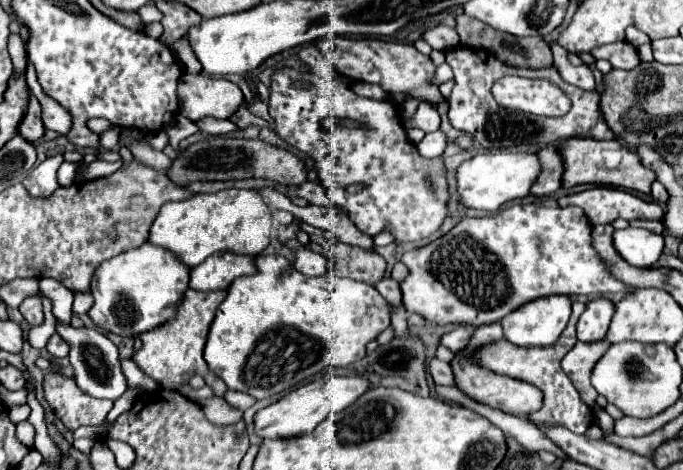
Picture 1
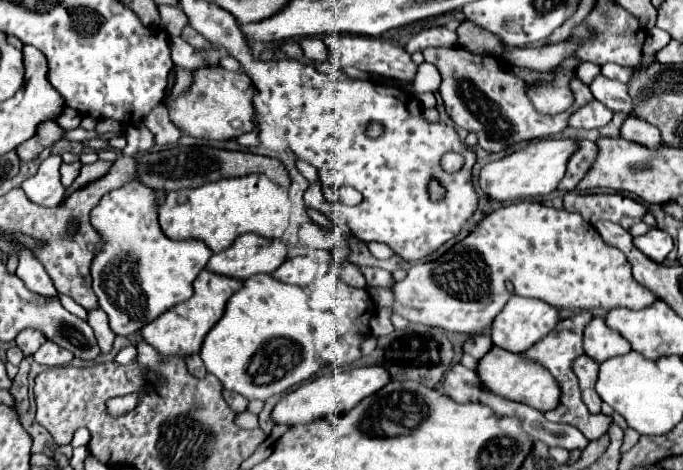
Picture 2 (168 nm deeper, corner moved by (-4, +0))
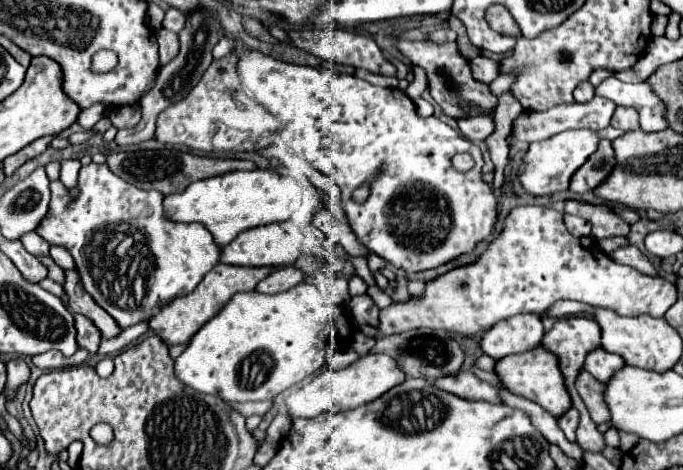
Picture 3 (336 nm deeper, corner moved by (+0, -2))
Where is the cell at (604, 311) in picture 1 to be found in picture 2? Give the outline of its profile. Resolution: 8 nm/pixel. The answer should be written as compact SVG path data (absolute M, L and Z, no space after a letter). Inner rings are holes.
M594 318L584 334L584 352L592 360L602 364L612 356L622 356L630 352L630 344L618 332L612 332L602 318Z

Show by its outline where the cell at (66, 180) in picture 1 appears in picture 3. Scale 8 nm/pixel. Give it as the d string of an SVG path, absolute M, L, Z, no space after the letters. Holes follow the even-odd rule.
M88 164L80 168L80 194L76 200L70 200L64 184L60 180L50 184L52 200L46 220L40 222L36 232L48 240L50 244L62 244L70 250L76 270L82 278L84 290L96 300L98 306L102 306L120 328L134 326L138 322L148 322L152 316L156 316L166 304L174 300L174 296L186 296L190 294L204 274L212 270L218 264L220 248L214 246L212 234L202 224L176 224L162 216L162 194L158 190L142 190L126 180L118 178L106 164ZM130 234L134 240L134 246L130 248L130 254L114 254L116 248L116 236L118 244Z

